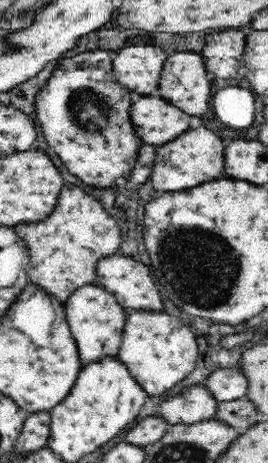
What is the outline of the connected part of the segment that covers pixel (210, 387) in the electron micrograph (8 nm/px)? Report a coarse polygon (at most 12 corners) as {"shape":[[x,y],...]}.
{"shape":[[215,370],[202,386],[218,403],[239,400],[245,376]]}

